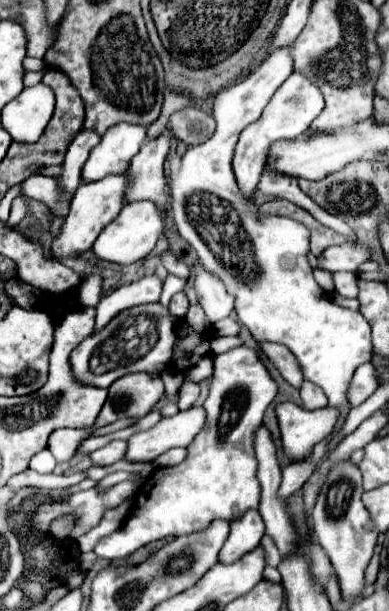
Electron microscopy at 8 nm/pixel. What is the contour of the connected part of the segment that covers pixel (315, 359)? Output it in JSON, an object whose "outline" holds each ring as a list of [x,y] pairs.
{"outline":[[[281,48],[281,52],[273,52],[273,56],[269,56],[243,82],[233,84],[229,88],[223,88],[219,94],[215,94],[213,118],[217,122],[217,128],[215,128],[213,136],[203,144],[191,146],[183,154],[179,170],[171,172],[171,206],[173,206],[173,218],[177,224],[177,230],[179,230],[181,238],[185,238],[193,246],[203,268],[209,270],[213,276],[217,276],[225,284],[227,292],[231,296],[235,296],[235,312],[239,316],[239,322],[243,326],[247,326],[249,332],[253,334],[253,338],[259,342],[285,344],[297,356],[305,378],[309,382],[317,384],[327,394],[331,408],[339,410],[339,420],[335,424],[335,430],[325,440],[321,440],[317,446],[313,446],[311,456],[305,460],[291,462],[283,468],[282,482],[278,492],[280,498],[289,498],[293,492],[297,492],[305,484],[305,480],[313,474],[319,460],[327,454],[331,440],[343,428],[345,418],[347,418],[349,408],[351,408],[351,404],[347,400],[347,390],[349,390],[351,378],[361,364],[371,362],[371,358],[373,358],[371,326],[363,318],[363,314],[359,310],[347,310],[347,308],[333,304],[331,296],[327,296],[319,288],[319,284],[315,282],[313,268],[309,266],[309,260],[307,260],[307,256],[309,256],[309,230],[301,222],[295,222],[295,220],[285,218],[285,216],[273,216],[273,214],[263,216],[259,212],[255,200],[245,196],[239,190],[237,180],[233,176],[231,158],[233,158],[233,150],[235,150],[239,132],[245,126],[249,126],[251,122],[259,120],[269,98],[289,78],[291,72],[293,72],[293,64],[289,60],[289,48]]]}

